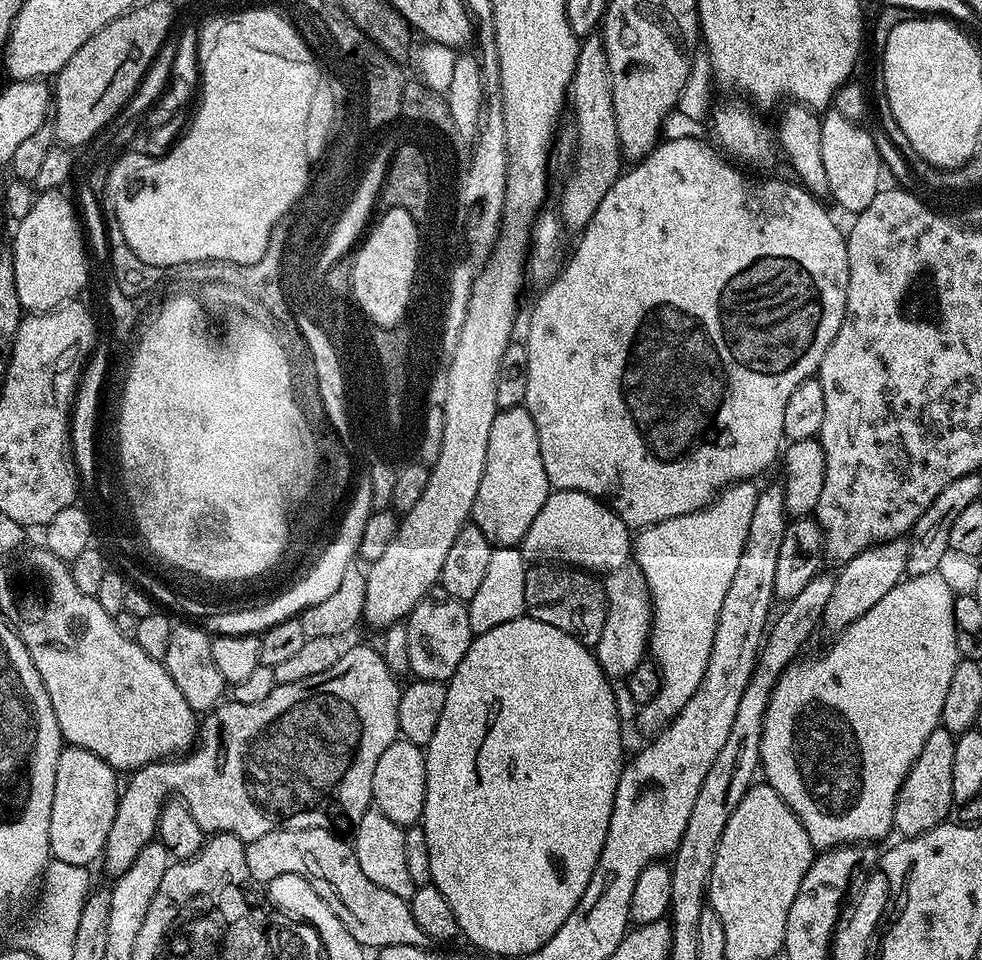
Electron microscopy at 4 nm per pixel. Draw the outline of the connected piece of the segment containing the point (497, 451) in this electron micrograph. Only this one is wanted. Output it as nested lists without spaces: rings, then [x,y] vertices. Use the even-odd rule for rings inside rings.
[[[527,407],[505,408],[497,411],[494,426],[490,426],[490,442],[486,446],[486,470],[478,482],[471,519],[496,546],[516,546],[530,530],[530,522],[538,518],[538,510],[548,501],[550,485],[544,469],[544,456],[540,453],[540,435],[531,411]]]

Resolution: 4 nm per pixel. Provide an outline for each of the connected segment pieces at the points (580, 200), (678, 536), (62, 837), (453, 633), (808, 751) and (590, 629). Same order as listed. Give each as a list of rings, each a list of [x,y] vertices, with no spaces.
[[[580,51],[570,85],[570,102],[576,106],[576,140],[580,143],[580,157],[576,160],[572,177],[564,184],[564,193],[560,196],[560,208],[558,207],[559,215],[569,229],[580,230],[590,222],[594,210],[598,210],[598,202],[606,198],[606,190],[610,190],[616,180],[616,167],[622,161],[614,110],[608,112],[612,92],[604,92],[604,76],[607,73],[608,56],[604,51]]]
[[[737,482],[725,488],[708,507],[685,516],[664,520],[661,524],[653,524],[635,537],[634,564],[648,586],[652,601],[650,652],[651,655],[656,655],[654,660],[662,673],[662,683],[656,695],[658,702],[650,706],[656,708],[656,712],[652,714],[670,714],[674,717],[684,709],[685,702],[700,688],[704,671],[708,669],[708,656],[696,654],[696,664],[686,662],[684,670],[680,670],[680,638],[710,638],[710,642],[714,642],[718,614],[722,610],[726,590],[730,590],[730,582],[738,570],[739,559],[742,558],[742,550],[748,540],[750,520],[758,495],[758,488],[752,484],[755,483]]]
[[[68,746],[63,749],[56,763],[54,778],[54,802],[50,810],[50,846],[52,856],[62,862],[91,865],[91,860],[101,855],[104,843],[110,834],[110,826],[114,822],[116,802],[118,799],[117,773],[108,765],[108,761],[98,758],[90,750]]]
[[[429,594],[416,603],[416,609],[406,617],[406,623],[410,638],[411,675],[422,680],[451,680],[474,639],[467,603],[453,596]]]
[[[935,571],[905,579],[897,584],[896,588],[890,590],[890,594],[886,594],[886,598],[878,601],[865,616],[858,618],[844,629],[842,635],[836,640],[840,648],[835,644],[831,645],[828,653],[832,660],[836,660],[836,664],[844,664],[844,704],[840,704],[840,692],[836,692],[836,704],[832,704],[832,700],[824,700],[824,708],[820,708],[820,724],[808,724],[808,732],[804,732],[804,756],[808,756],[808,764],[804,764],[804,780],[776,780],[776,787],[773,788],[799,816],[804,829],[808,831],[808,837],[817,849],[827,850],[860,842],[856,840],[876,840],[879,836],[886,835],[888,831],[891,833],[894,828],[892,815],[896,809],[896,795],[900,793],[902,782],[914,766],[918,754],[922,754],[922,750],[927,746],[930,734],[935,728],[941,727],[942,706],[950,690],[950,678],[958,663],[958,653],[954,591],[952,592],[951,586],[948,585],[947,578],[940,575],[939,571]]]
[[[552,562],[537,563],[528,568],[526,574],[526,598],[524,611],[546,626],[554,626],[570,634],[585,646],[595,646],[602,638],[602,628],[606,626],[608,613],[608,593],[595,575],[583,568],[557,566]]]

